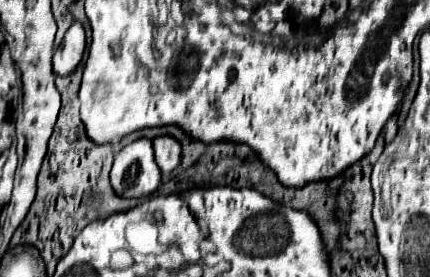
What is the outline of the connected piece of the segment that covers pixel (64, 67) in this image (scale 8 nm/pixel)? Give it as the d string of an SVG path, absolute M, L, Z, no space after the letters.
M73 22L71 28L67 30L59 50L53 56L55 74L61 74L61 76L71 74L77 68L77 64L81 62L83 52L85 52L85 32L79 22Z

